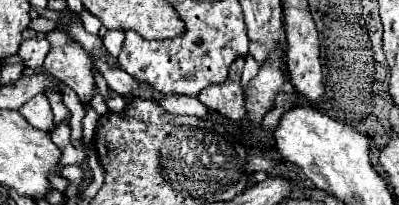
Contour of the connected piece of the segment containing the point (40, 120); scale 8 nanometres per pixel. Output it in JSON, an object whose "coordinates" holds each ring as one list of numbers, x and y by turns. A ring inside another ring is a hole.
{"coordinates":[[36,95,32,97,24,109,20,109,20,113,24,115,24,119,36,127,36,129,42,129,42,131,52,131,52,109,50,109,50,103,44,95]]}

